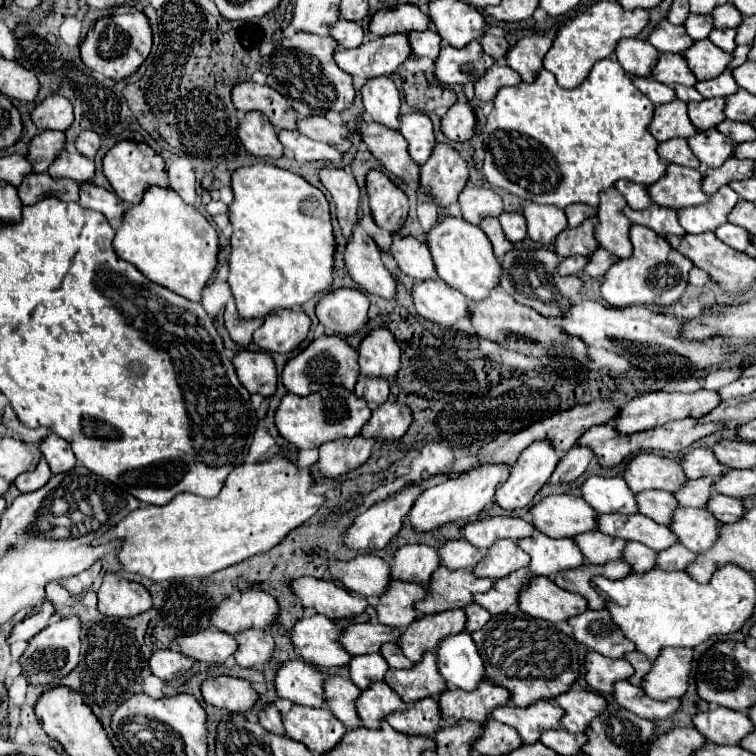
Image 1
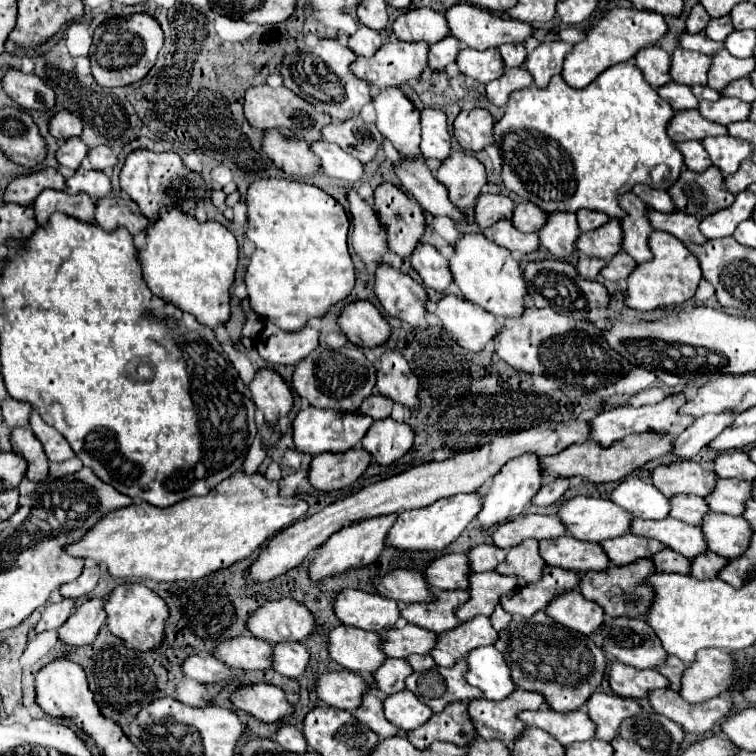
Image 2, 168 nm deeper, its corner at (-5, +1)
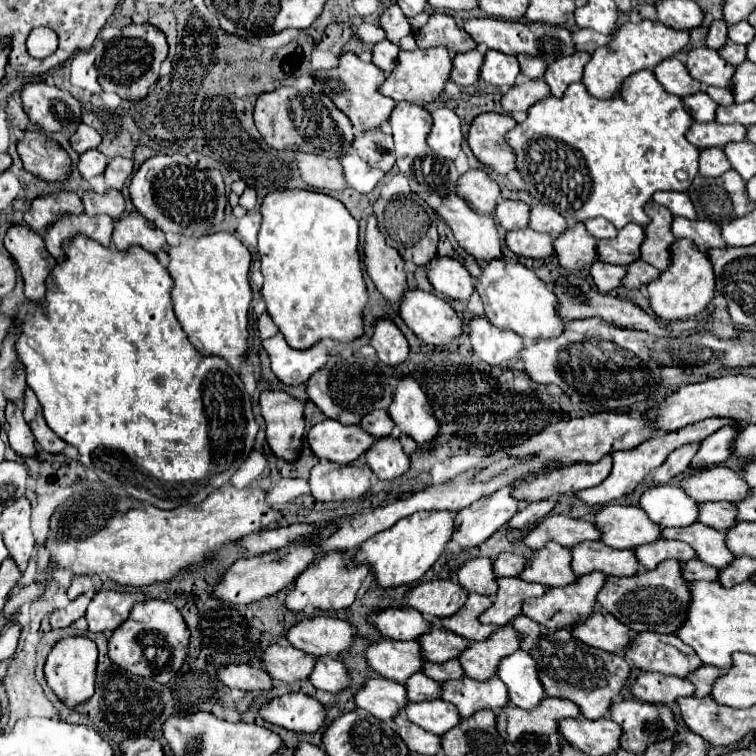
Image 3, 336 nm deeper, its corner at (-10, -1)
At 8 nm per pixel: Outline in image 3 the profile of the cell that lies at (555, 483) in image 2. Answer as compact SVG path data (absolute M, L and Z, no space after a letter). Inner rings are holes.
M553 498L531 502L525 508L521 508L519 514L515 514L511 518L511 522L507 522L507 526L513 528L513 530L527 530L527 528L535 526L541 518L545 518L553 510L553 506L555 506L555 500Z

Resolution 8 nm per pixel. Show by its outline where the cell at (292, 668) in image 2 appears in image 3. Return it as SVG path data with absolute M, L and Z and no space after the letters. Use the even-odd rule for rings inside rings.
M317 658L317 664L315 664L315 670L313 674L309 676L309 682L319 688L319 690L327 690L331 694L337 694L337 692L343 692L345 688L349 688L351 684L351 678L349 678L349 668L335 660L335 658Z

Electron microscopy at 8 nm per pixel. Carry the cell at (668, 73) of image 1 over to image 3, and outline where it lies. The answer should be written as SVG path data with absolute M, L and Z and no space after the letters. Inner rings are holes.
M707 46L687 52L685 66L695 80L707 86L731 86L731 78L735 74L735 66L725 62L717 50Z

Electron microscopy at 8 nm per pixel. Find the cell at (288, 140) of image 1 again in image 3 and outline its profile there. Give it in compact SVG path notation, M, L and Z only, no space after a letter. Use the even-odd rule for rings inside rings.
M357 154L343 156L341 166L345 170L347 184L351 188L355 188L357 192L371 192L381 182L381 178L385 176L381 170L375 170L375 168L367 166Z

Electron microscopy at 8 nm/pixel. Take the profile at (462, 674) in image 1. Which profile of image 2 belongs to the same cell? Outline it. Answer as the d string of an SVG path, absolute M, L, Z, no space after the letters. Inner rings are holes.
M494 646L474 648L466 658L466 682L482 690L488 700L502 700L512 690L514 684L510 680L510 670L502 658L502 654Z

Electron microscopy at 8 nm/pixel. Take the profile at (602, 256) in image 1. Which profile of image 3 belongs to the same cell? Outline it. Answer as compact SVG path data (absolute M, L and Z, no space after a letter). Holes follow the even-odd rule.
M637 260L627 268L627 276L623 278L623 286L625 288L641 288L645 284L649 284L651 280L655 280L661 272L657 268L653 268L651 264Z

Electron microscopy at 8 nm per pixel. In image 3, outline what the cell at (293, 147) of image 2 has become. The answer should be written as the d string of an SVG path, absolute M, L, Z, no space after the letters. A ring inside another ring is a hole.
M297 154L297 164L301 178L321 192L341 192L347 188L343 168L337 158L315 156L315 154Z

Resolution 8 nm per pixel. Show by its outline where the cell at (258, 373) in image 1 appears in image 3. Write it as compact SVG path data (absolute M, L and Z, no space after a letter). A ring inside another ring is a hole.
M263 392L259 404L267 422L267 444L271 452L295 464L303 448L303 404L285 392Z

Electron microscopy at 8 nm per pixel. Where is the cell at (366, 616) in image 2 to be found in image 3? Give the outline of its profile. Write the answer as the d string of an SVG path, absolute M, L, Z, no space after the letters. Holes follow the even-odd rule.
M413 608L381 610L377 614L371 614L369 622L375 624L383 636L393 640L417 640L433 628L431 622Z

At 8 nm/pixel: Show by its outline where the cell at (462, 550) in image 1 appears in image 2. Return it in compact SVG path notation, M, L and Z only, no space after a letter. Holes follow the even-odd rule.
M480 544L480 546L470 548L466 552L466 558L472 572L488 572L488 570L494 570L506 558L506 552L496 546Z

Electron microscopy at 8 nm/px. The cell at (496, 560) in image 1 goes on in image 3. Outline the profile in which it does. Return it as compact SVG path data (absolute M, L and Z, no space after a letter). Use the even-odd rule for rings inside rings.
M549 542L545 548L535 550L535 554L527 558L527 566L521 572L521 578L555 588L575 584L579 576L571 570L571 550L559 546L557 542Z

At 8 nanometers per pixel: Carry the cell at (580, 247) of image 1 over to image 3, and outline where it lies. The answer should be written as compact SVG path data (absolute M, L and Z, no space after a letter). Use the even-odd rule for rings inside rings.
M627 224L623 230L619 230L617 238L613 240L601 240L599 242L599 260L607 264L621 264L629 266L631 262L641 258L641 244L645 240L643 228L637 224Z

